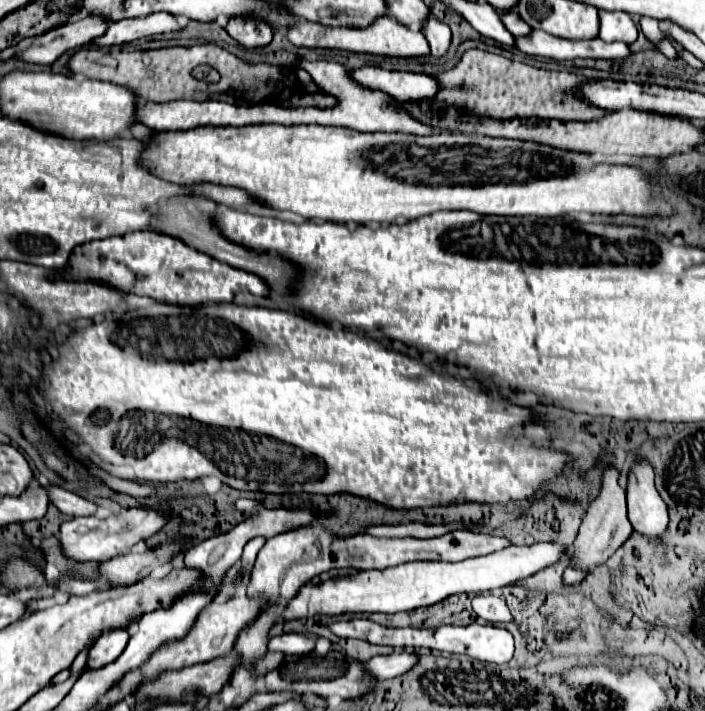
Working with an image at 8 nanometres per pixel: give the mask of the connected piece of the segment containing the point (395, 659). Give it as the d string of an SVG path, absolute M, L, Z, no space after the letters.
M401 652L401 654L391 654L391 656L375 656L371 658L369 662L365 662L365 672L381 682L381 680L389 680L389 678L395 678L399 674L405 674L415 662L415 654L407 654L407 652Z

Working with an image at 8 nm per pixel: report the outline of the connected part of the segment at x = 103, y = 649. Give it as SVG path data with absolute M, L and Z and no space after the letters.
M115 628L115 630L103 632L103 634L95 640L95 644L93 644L91 652L89 652L87 666L89 666L91 670L97 670L97 668L113 662L113 660L115 660L117 656L121 656L121 652L125 650L129 638L131 638L131 636L129 636L127 628Z

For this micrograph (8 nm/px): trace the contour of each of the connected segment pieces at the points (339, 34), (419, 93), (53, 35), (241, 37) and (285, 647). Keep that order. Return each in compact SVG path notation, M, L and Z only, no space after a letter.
M379 16L373 24L367 28L351 28L351 26L323 26L317 22L301 20L297 18L289 30L287 38L295 46L307 46L307 48L339 48L339 50L351 50L351 52L363 52L363 54L383 54L383 56L425 56L429 54L429 44L421 30L411 30L409 26L399 24L391 16Z
M365 66L365 68L353 70L351 76L361 86L383 90L401 102L433 98L433 94L439 90L435 80L427 74L391 72L391 70L383 70L383 68L375 68L375 66Z
M79 16L75 22L65 22L45 34L39 40L31 42L29 46L21 46L15 50L13 58L29 62L29 64L53 64L59 60L67 50L81 48L89 44L93 38L105 34L107 22L97 22L97 18Z
M237 16L231 18L225 26L231 38L235 38L245 48L259 48L267 46L273 38L271 24L263 18L251 18L251 16Z
M281 634L269 640L269 650L281 654L309 654L313 646L315 642L303 634Z

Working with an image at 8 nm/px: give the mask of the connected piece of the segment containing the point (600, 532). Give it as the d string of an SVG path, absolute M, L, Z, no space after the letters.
M607 468L603 474L603 488L601 494L595 502L591 502L591 506L587 508L587 514L583 518L583 524L579 528L579 536L573 542L573 546L577 546L577 558L573 558L573 564L565 570L563 578L567 584L577 584L583 578L583 570L589 570L591 566L603 564L609 556L613 556L613 552L631 536L633 528L627 520L627 504L625 504L625 492L619 488L617 484L617 470L615 468Z

